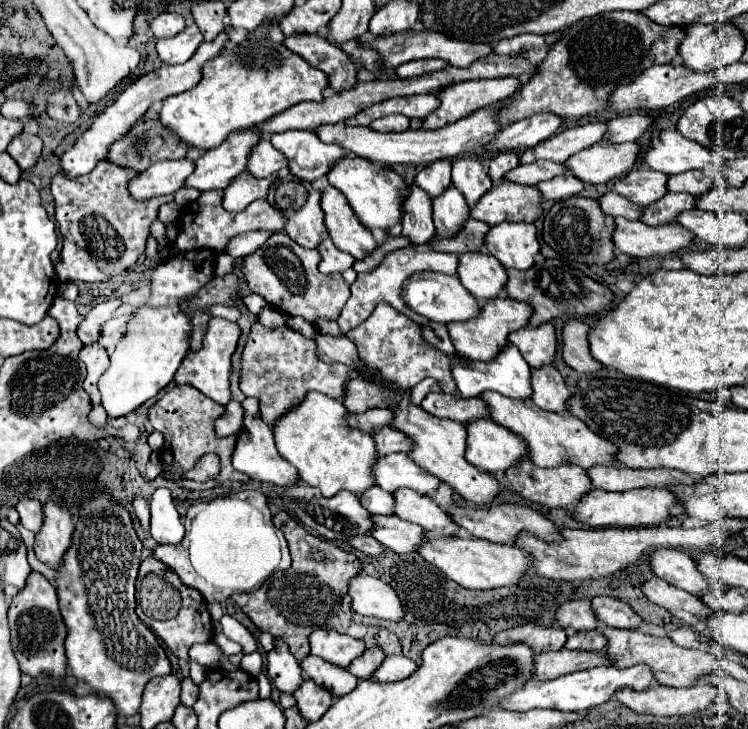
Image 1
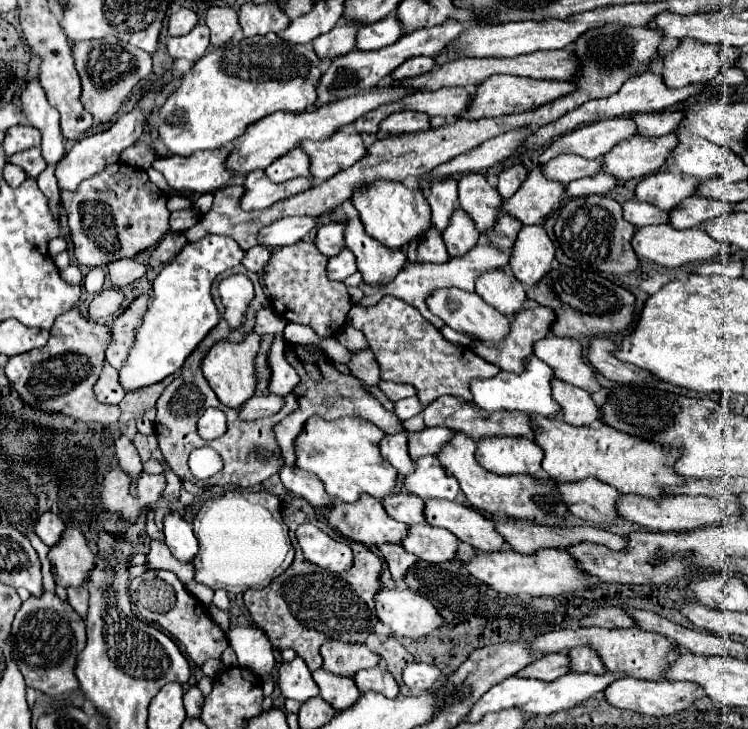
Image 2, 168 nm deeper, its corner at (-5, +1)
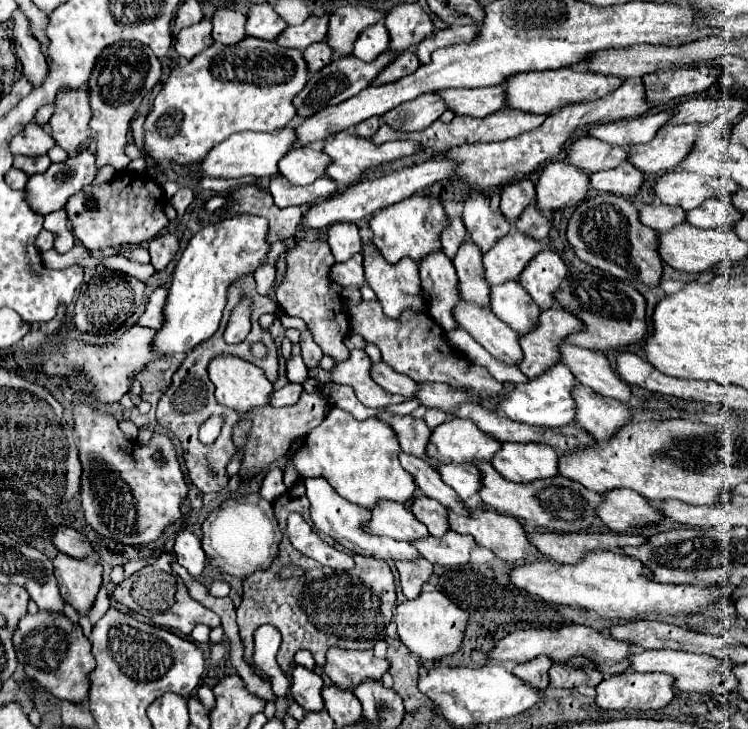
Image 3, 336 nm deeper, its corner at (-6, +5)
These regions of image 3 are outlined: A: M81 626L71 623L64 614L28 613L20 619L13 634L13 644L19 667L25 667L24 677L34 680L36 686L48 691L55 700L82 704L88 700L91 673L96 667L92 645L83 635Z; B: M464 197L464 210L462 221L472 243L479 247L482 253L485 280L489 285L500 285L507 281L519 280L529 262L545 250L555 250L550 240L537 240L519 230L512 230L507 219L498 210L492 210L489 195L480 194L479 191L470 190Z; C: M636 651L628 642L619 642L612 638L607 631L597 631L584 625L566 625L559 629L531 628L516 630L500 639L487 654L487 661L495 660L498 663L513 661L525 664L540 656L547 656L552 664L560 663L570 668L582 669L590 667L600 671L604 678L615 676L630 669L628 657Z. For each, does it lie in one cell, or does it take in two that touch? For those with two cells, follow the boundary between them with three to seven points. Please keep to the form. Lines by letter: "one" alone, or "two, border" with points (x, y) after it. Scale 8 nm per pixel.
A: one
B: two, border (511, 230), (496, 243), (482, 254)
C: one

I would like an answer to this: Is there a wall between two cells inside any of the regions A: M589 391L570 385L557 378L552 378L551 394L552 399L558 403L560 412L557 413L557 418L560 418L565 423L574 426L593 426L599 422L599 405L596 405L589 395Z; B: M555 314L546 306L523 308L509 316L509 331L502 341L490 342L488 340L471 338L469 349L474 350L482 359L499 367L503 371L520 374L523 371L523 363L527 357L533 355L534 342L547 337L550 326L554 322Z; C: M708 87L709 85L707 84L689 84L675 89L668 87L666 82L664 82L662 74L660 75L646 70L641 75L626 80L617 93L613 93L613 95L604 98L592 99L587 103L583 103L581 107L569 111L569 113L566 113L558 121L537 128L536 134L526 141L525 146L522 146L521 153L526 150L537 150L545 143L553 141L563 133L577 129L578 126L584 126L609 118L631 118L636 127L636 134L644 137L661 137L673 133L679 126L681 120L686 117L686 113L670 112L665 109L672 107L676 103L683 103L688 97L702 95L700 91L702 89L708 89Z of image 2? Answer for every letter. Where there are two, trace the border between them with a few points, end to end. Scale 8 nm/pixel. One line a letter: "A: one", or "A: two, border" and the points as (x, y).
A: one
B: one
C: two, border (664, 110), (638, 112), (630, 117)

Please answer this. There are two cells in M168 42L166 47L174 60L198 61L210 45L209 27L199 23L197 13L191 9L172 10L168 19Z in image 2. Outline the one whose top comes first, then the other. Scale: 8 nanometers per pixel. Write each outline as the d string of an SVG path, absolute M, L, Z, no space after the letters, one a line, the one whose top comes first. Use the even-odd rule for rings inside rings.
M185 8L174 9L168 19L168 35L186 35L198 22L199 19L195 11Z
M198 22L186 35L170 36L167 41L167 51L174 60L182 58L195 62L204 56L210 45L209 27L205 22Z

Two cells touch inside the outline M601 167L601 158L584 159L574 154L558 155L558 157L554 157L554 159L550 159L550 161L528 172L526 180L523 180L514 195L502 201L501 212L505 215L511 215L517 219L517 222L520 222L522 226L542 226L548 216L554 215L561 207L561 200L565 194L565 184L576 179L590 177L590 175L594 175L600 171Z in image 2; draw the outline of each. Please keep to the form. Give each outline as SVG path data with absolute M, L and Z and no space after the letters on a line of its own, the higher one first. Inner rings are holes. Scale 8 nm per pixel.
M574 154L558 155L558 157L539 165L543 177L563 184L590 177L600 171L601 167L601 158L584 159Z
M537 166L528 172L514 195L502 201L501 212L511 215L522 226L542 226L561 207L564 194L565 184L546 179Z

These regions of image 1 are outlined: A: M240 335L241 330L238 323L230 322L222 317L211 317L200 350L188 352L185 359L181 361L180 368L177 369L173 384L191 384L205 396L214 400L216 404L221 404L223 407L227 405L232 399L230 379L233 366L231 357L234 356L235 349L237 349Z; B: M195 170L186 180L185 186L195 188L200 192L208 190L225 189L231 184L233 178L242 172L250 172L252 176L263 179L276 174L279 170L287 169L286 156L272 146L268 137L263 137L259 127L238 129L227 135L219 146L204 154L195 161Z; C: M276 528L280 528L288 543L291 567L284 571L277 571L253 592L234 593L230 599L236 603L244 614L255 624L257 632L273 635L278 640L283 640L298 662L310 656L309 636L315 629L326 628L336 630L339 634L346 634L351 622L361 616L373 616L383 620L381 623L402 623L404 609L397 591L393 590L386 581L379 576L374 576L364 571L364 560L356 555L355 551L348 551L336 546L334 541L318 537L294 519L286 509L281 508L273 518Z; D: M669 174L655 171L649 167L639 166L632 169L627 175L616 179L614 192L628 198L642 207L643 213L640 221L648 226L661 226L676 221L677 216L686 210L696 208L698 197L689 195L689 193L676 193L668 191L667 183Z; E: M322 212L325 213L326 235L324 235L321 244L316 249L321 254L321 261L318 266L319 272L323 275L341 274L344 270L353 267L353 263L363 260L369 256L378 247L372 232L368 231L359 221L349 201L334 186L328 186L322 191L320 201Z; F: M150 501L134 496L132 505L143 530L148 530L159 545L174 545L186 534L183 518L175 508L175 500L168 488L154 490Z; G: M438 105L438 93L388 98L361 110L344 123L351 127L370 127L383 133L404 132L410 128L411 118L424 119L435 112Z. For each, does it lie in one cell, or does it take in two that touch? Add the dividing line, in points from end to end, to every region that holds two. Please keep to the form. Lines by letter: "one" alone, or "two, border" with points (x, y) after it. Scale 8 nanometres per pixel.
A: one
B: two, border (263, 138), (250, 151), (246, 161), (246, 170)
C: two, border (364, 571), (357, 574), (349, 582), (347, 590), (351, 599), (352, 609), (358, 616)
D: two, border (667, 190), (659, 199), (642, 208)
E: two, border (326, 234), (340, 249), (347, 251), (356, 260)
F: two, border (149, 502), (149, 516), (149, 530)
G: two, border (410, 119), (400, 113), (388, 113), (375, 119), (370, 126)

